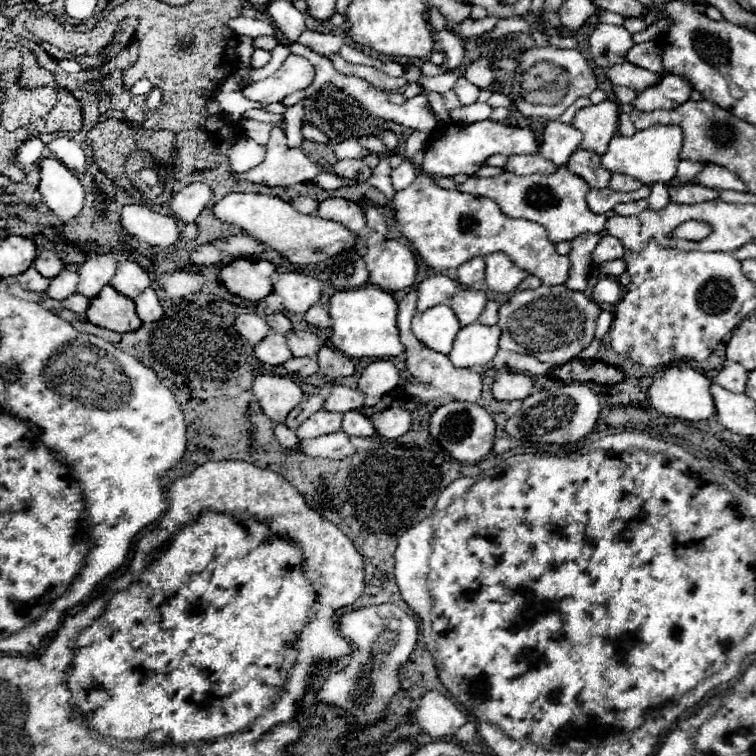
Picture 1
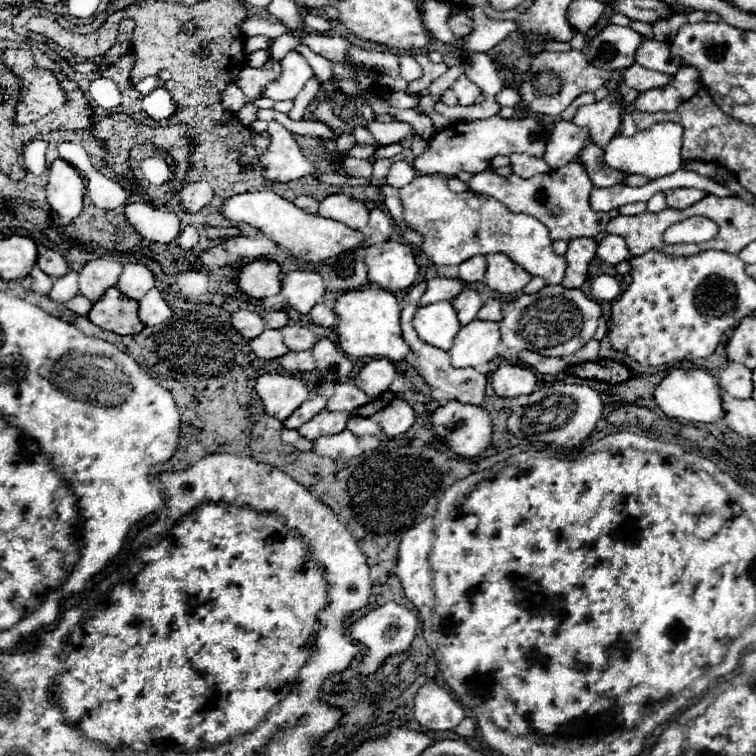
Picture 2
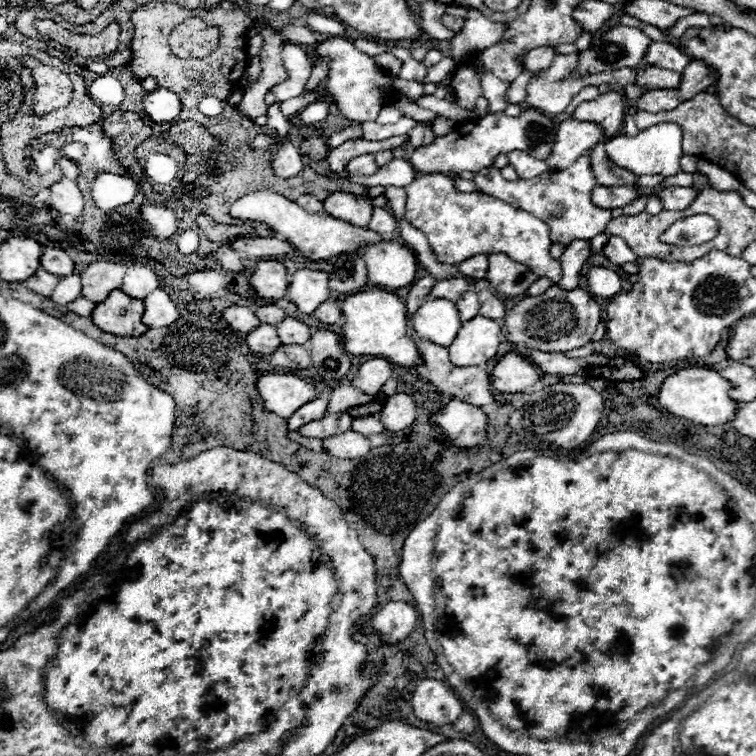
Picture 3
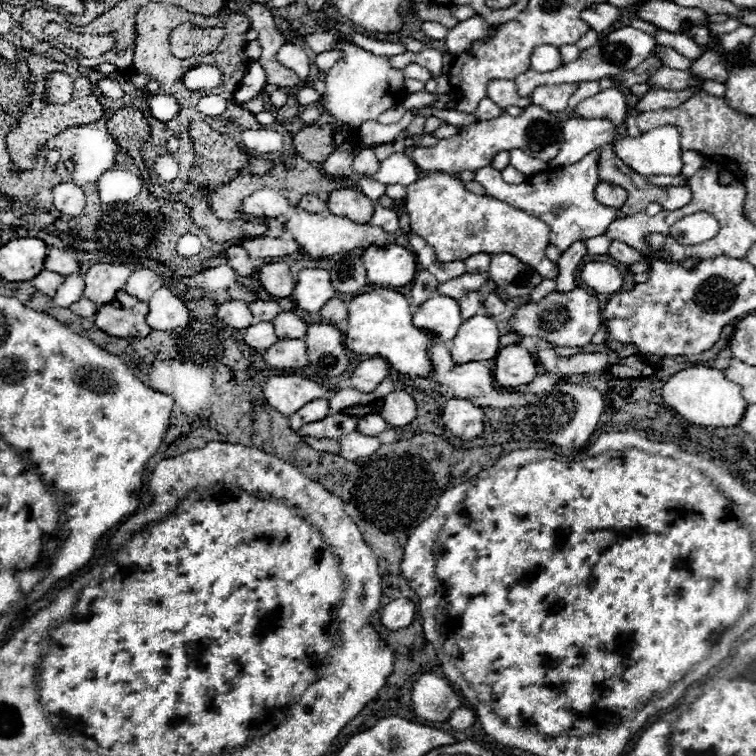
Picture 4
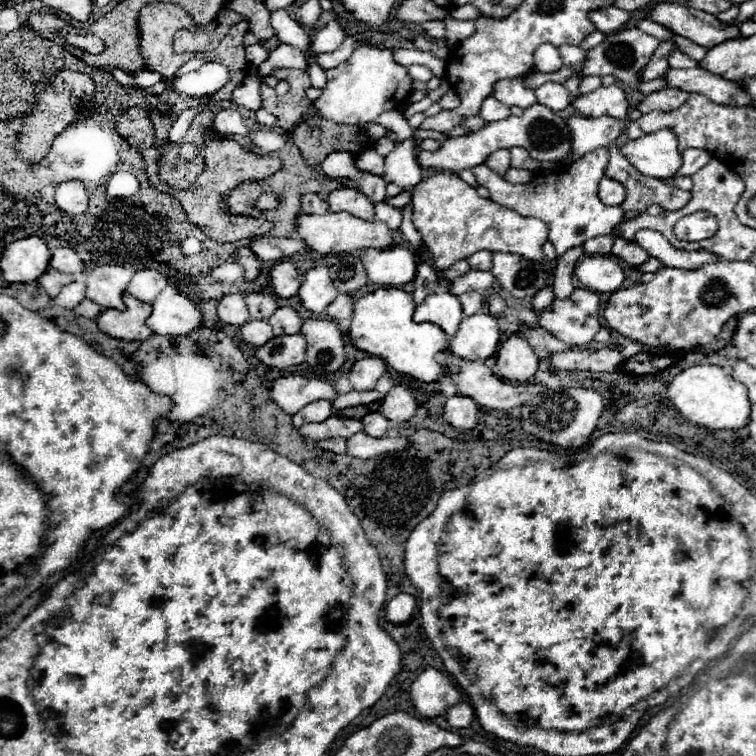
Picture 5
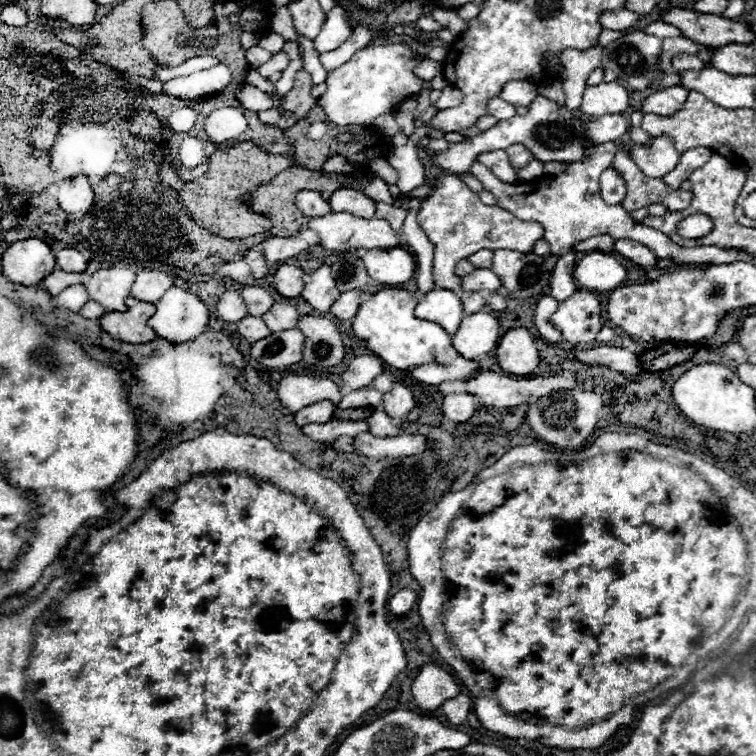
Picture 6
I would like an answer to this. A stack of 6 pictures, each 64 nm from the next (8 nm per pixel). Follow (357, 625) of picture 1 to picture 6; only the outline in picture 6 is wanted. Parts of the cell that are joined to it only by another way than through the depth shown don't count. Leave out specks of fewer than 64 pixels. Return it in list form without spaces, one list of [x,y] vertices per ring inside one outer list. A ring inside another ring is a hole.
[[[402,588],[400,592],[396,592],[390,602],[388,602],[388,608],[392,614],[396,616],[402,616],[402,614],[408,614],[412,610],[412,606],[416,604],[416,598],[418,594],[414,590],[408,590],[408,588]]]

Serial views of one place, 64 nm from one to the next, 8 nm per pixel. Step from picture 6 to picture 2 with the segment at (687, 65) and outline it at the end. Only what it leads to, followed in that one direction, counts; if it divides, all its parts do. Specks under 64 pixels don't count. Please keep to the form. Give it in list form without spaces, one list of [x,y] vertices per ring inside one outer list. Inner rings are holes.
[[[646,40],[636,52],[636,64],[650,68],[650,70],[676,74],[682,66],[682,60],[674,58],[670,62],[670,44],[658,42],[658,40]]]

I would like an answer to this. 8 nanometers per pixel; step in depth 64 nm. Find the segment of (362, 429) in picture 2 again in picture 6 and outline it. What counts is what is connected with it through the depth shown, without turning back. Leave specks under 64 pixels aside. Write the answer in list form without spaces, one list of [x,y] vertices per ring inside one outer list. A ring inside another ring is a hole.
[[[376,410],[370,418],[366,418],[368,426],[370,426],[370,432],[374,436],[396,436],[396,434],[402,434],[402,424],[396,424],[386,412],[380,412]]]

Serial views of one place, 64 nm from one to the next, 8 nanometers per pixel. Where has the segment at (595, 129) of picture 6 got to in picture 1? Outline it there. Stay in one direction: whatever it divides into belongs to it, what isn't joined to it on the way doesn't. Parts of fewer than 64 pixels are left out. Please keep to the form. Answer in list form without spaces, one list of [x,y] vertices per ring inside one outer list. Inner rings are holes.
[[[552,120],[546,124],[540,144],[540,156],[556,166],[566,164],[566,160],[578,150],[582,142],[582,132],[574,130],[572,124],[562,124]]]

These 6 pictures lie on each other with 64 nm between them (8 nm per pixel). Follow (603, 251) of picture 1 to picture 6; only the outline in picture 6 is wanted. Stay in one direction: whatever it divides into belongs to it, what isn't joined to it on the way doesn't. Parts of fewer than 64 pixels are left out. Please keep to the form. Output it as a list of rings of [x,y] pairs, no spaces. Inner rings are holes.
[[[616,240],[614,250],[616,250],[618,254],[622,254],[624,258],[628,258],[628,260],[644,266],[646,270],[648,270],[648,268],[654,268],[656,262],[658,262],[656,254],[654,254],[650,248],[646,248],[644,244],[638,244],[636,240]]]

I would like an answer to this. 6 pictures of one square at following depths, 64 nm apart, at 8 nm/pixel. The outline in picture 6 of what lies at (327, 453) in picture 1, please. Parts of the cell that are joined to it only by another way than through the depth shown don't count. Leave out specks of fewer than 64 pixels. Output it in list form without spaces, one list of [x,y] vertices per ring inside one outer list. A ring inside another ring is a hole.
[[[362,432],[354,438],[356,450],[368,458],[404,458],[424,454],[430,444],[428,436],[422,434],[400,434],[392,438],[376,438],[370,432]]]

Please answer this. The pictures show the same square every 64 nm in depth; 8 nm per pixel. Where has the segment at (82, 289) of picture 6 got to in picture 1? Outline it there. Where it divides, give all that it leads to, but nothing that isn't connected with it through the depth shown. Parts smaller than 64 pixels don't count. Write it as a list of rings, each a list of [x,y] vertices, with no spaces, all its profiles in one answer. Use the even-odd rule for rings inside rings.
[[[62,270],[56,278],[52,278],[46,294],[52,298],[52,300],[66,300],[66,296],[74,294],[76,292],[76,284],[78,284],[78,272],[74,270]]]

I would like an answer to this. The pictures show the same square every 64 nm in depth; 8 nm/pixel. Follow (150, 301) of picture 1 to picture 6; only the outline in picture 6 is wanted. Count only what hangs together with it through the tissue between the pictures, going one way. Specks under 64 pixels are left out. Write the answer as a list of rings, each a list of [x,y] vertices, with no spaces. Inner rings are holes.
[[[172,286],[156,304],[156,314],[148,320],[156,336],[166,340],[194,340],[206,332],[210,312],[206,304],[192,292]]]

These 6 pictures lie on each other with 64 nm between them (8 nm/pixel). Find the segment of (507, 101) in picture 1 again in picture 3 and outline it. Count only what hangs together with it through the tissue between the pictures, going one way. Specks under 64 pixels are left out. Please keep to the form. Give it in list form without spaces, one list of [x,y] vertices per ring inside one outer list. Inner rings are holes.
[[[524,70],[524,72],[510,84],[510,90],[508,90],[508,102],[510,102],[510,104],[520,104],[520,102],[524,102],[524,98],[526,98],[526,86],[530,84],[532,78],[534,78],[534,72]]]

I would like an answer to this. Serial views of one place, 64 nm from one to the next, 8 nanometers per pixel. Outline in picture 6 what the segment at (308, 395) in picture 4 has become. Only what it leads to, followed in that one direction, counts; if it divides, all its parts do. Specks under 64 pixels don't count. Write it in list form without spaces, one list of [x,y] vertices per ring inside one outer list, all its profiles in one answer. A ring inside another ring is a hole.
[[[290,374],[280,380],[276,392],[280,402],[292,412],[298,412],[306,408],[306,404],[314,404],[318,400],[330,400],[332,404],[338,404],[338,400],[342,400],[342,392],[338,384],[324,376],[292,376]]]

